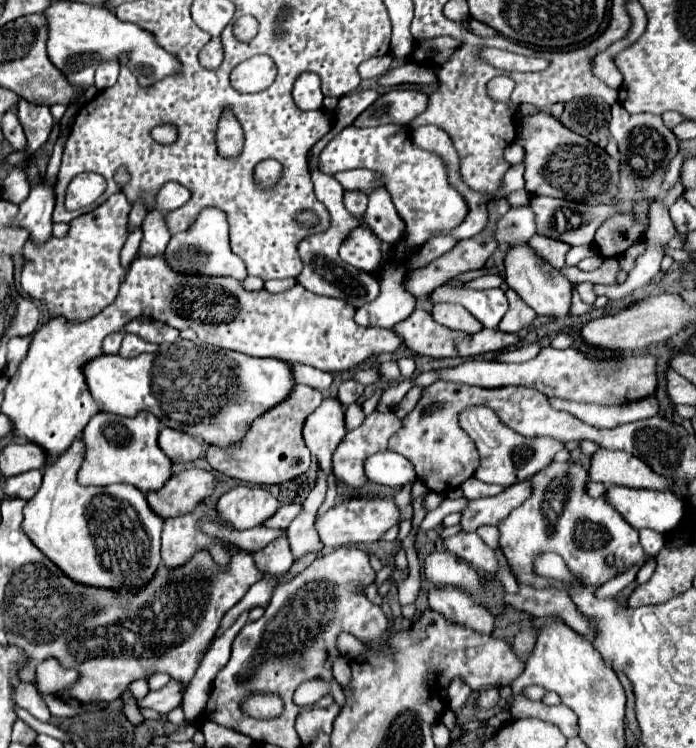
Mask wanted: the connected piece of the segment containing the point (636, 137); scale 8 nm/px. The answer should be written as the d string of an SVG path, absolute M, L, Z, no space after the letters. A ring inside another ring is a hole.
M619 104L611 106L611 114L613 114L613 118L609 122L609 130L611 130L613 138L619 144L619 152L625 156L625 160L621 162L619 198L623 200L621 208L625 208L625 212L629 212L631 204L635 200L651 202L651 198L655 198L659 194L663 172L667 170L667 164L671 162L671 158L677 154L679 140L663 124L661 116L655 116L655 114L629 114Z

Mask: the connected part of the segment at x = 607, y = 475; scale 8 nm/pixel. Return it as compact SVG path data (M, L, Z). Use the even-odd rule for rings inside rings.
M599 448L591 454L589 480L603 482L611 486L631 486L631 488L649 488L649 490L669 490L675 480L667 480L655 474L643 460L627 452L613 452Z

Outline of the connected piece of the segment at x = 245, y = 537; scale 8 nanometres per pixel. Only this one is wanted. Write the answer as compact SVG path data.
M207 518L205 522L201 522L201 526L205 526L209 534L217 534L221 540L237 544L241 550L247 550L247 552L259 552L269 542L273 542L273 538L279 538L281 534L285 534L285 530L273 530L267 526L257 526L253 530L229 530L223 526L213 526L213 522L209 522Z

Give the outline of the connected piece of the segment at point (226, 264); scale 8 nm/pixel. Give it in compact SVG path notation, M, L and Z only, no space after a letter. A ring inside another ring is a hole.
M211 208L203 210L197 216L197 222L189 226L187 232L175 234L165 250L165 260L173 266L175 272L181 274L209 274L209 276L229 276L237 280L245 280L247 270L239 256L231 252L229 246L229 222L225 220L225 212Z

